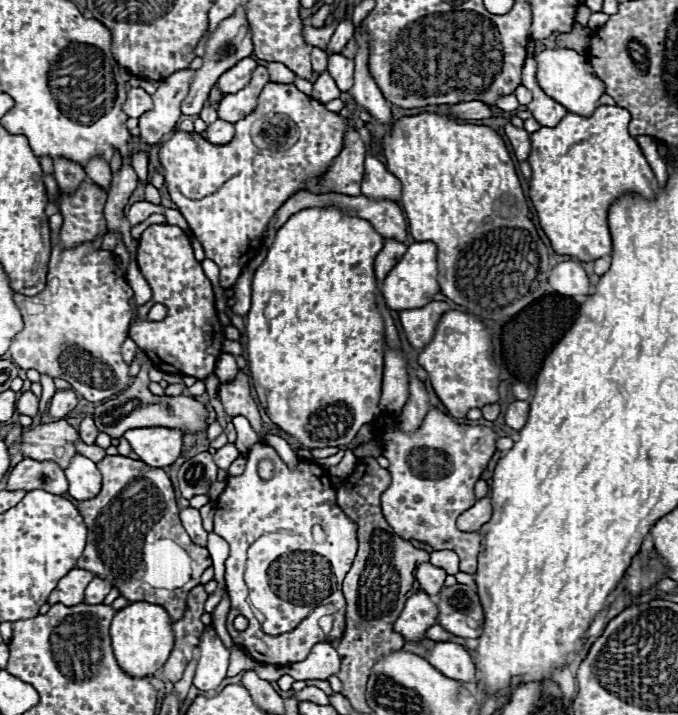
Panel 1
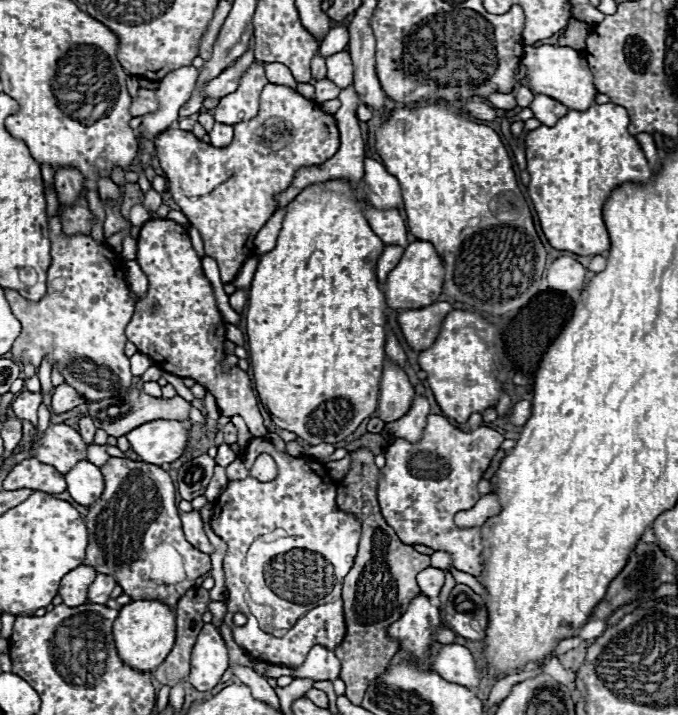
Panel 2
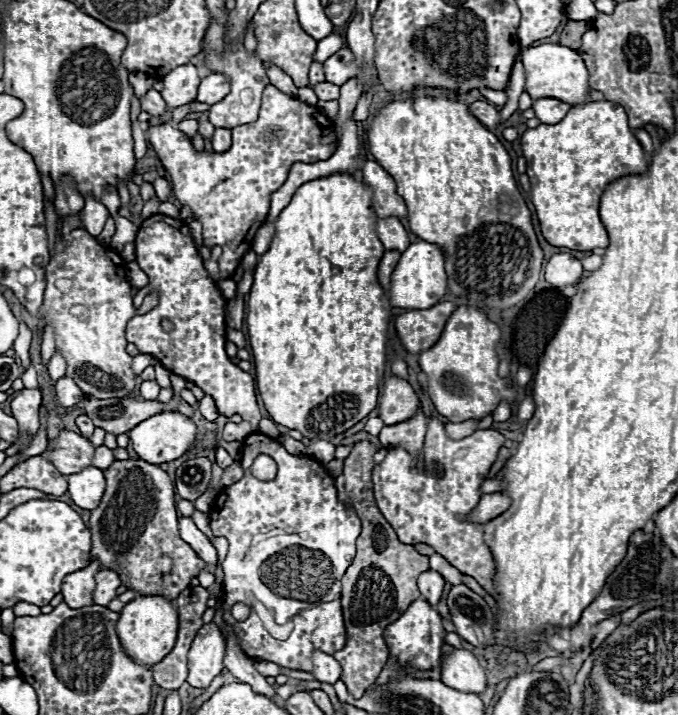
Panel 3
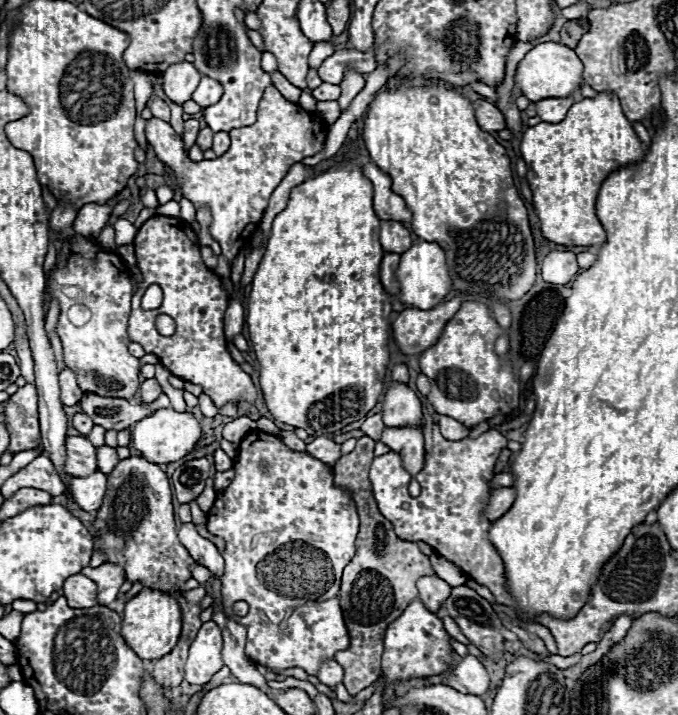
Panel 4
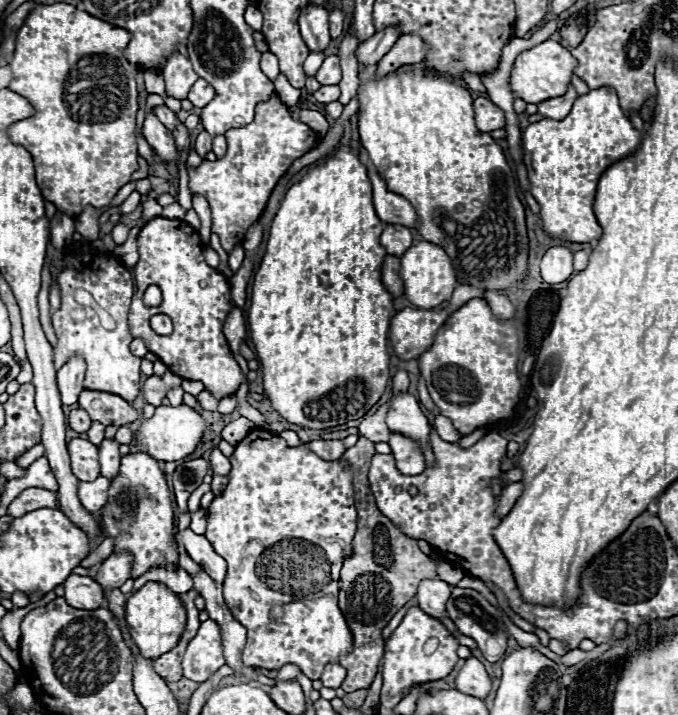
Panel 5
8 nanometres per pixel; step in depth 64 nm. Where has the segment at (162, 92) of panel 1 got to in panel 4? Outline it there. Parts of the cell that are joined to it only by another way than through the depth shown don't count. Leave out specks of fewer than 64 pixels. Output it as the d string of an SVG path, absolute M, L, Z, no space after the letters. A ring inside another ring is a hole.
M176 62L174 66L168 66L168 70L162 74L162 78L164 78L166 96L172 102L182 104L192 98L192 92L196 90L202 76L198 74L198 70L194 68L192 62Z

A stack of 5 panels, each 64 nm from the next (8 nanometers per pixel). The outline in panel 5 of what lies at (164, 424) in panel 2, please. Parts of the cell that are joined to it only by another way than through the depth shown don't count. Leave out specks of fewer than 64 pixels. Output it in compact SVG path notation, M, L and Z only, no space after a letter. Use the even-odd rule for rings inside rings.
M158 406L152 420L146 420L140 424L140 430L136 434L138 442L146 446L146 452L158 460L158 462L176 462L192 454L202 440L202 434L206 430L206 420L190 406Z

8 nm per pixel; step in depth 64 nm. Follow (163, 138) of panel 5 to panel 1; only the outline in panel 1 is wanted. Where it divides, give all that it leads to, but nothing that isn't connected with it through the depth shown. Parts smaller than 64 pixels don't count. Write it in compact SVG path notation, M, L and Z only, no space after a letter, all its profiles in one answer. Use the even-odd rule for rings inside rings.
M270 82L264 86L258 98L258 108L244 120L236 122L236 136L232 138L230 144L216 146L204 140L196 132L182 132L182 130L172 132L172 136L166 142L162 142L158 156L164 168L164 178L172 202L178 206L182 216L188 220L192 232L202 242L206 250L206 258L214 260L220 266L222 288L232 288L244 266L260 252L262 240L258 236L262 236L274 212L292 194L302 190L302 182L306 178L320 176L328 170L330 162L342 150L344 130L346 130L346 122L336 112L326 110L324 104L314 102L310 96L302 94L292 84ZM230 178L234 178L234 184L224 186Z

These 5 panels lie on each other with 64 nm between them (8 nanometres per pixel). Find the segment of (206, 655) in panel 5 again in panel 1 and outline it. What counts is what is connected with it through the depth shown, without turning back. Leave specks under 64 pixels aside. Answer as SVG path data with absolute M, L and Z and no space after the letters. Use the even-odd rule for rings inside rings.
M212 626L204 628L198 646L200 646L200 658L198 658L198 666L196 666L192 684L202 692L216 690L220 686L220 682L226 678L230 652L222 644L222 640L218 638L218 634L214 632Z

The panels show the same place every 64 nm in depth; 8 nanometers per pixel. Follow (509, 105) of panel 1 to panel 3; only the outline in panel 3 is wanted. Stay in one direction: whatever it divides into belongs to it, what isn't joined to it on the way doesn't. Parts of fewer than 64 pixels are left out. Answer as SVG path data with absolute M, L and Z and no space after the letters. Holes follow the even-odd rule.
M482 88L480 94L494 106L504 106L506 104L506 94L504 90L492 90L492 88Z

